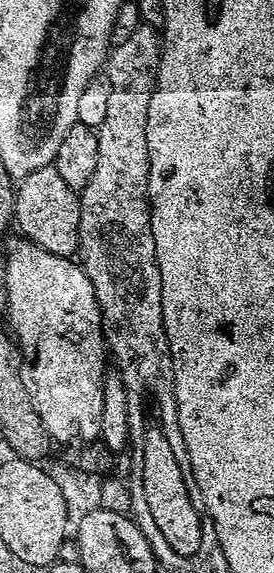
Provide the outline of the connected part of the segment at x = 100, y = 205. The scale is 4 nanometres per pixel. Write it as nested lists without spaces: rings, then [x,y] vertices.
[[[140,24],[137,30],[133,30],[125,42],[114,45],[110,49],[105,61],[105,74],[109,78],[109,86],[113,86],[113,91],[109,94],[109,111],[105,114],[105,122],[97,130],[99,133],[99,145],[97,146],[97,171],[93,174],[93,179],[89,181],[89,186],[85,186],[79,193],[79,205],[81,206],[81,226],[79,227],[79,250],[78,259],[84,274],[89,278],[89,282],[95,291],[95,297],[99,303],[99,309],[103,311],[104,321],[108,325],[115,324],[119,331],[119,336],[123,339],[123,344],[127,347],[127,352],[131,355],[131,360],[135,363],[135,372],[152,388],[153,400],[161,400],[161,406],[157,409],[159,421],[157,427],[163,432],[164,437],[169,439],[178,449],[185,449],[185,434],[181,432],[181,422],[177,418],[177,398],[175,397],[175,375],[171,365],[171,348],[167,344],[167,326],[163,323],[163,299],[161,298],[161,274],[159,273],[159,257],[155,254],[155,243],[153,242],[153,230],[151,229],[151,205],[147,202],[147,183],[149,182],[149,142],[147,141],[147,115],[149,114],[149,102],[155,93],[155,82],[159,79],[159,53],[161,51],[161,36],[150,24]]]

